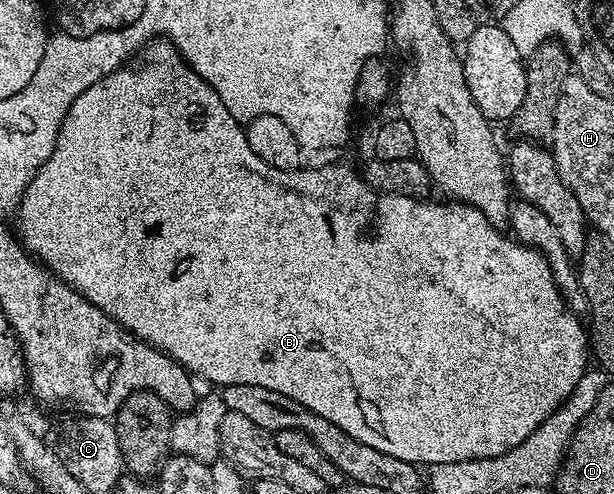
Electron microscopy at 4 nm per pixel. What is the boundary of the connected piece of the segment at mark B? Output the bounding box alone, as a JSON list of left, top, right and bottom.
[16,39,588,467]

